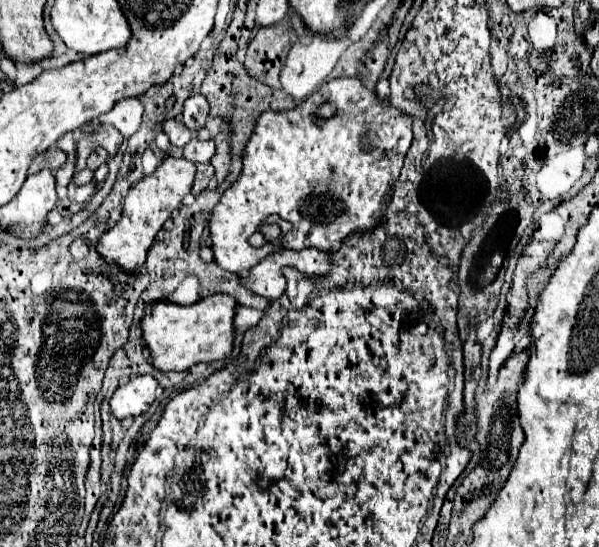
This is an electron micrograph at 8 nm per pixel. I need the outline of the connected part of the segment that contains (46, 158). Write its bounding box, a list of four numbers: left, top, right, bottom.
[29,147,67,173]

